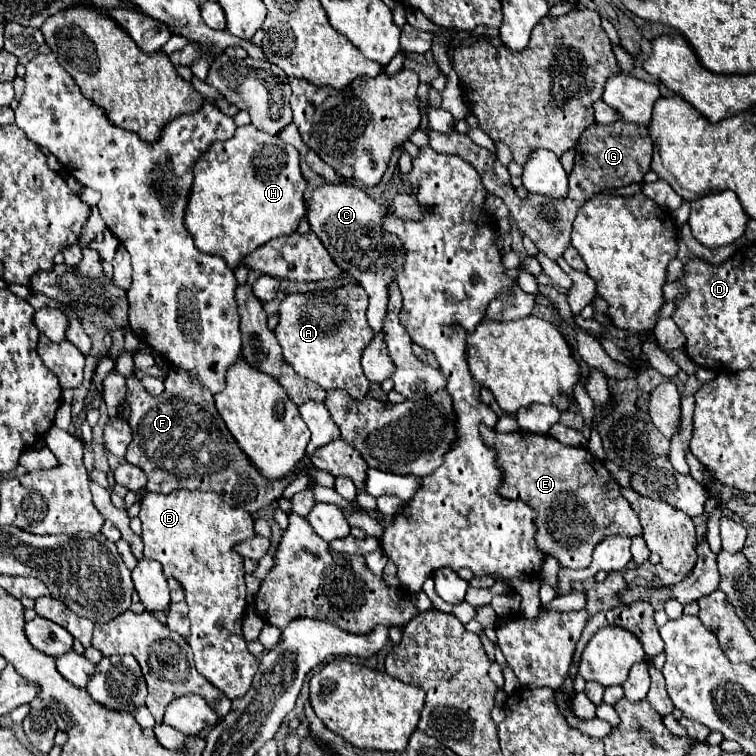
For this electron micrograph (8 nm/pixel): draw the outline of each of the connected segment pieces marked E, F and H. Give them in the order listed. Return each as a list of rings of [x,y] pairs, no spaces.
[[[482,429],[482,437],[498,451],[498,467],[504,471],[500,495],[520,499],[538,511],[536,543],[546,555],[554,555],[562,567],[586,569],[594,547],[608,535],[640,535],[640,521],[600,459],[586,447],[564,445],[550,435],[496,433]]]
[[[170,367],[164,385],[166,385],[166,389],[160,395],[150,395],[150,393],[146,393],[146,389],[140,385],[140,381],[136,377],[128,377],[128,381],[126,381],[126,387],[128,387],[126,401],[130,403],[130,427],[134,431],[134,441],[128,447],[126,461],[140,467],[146,473],[146,477],[148,477],[146,489],[148,491],[152,491],[152,493],[172,493],[174,489],[214,491],[230,507],[240,507],[242,511],[256,513],[256,511],[272,505],[282,495],[284,487],[290,481],[294,481],[300,473],[306,475],[312,483],[334,489],[332,475],[328,475],[326,471],[314,469],[314,467],[306,467],[302,463],[298,463],[296,471],[292,471],[292,475],[286,475],[284,479],[276,479],[276,481],[264,479],[260,475],[260,471],[256,471],[256,467],[252,467],[252,461],[248,459],[248,455],[244,455],[244,451],[240,451],[240,445],[236,443],[236,439],[232,439],[232,433],[228,431],[220,413],[214,407],[212,393],[204,391],[204,387],[200,387],[200,381],[196,377],[192,377],[190,371]]]
[[[252,125],[236,129],[236,135],[214,143],[194,165],[194,185],[186,209],[186,225],[200,251],[220,255],[228,267],[236,269],[244,259],[274,237],[296,231],[300,219],[306,215],[304,191],[308,181],[300,171],[300,157],[292,145],[286,145],[276,135],[268,135]]]

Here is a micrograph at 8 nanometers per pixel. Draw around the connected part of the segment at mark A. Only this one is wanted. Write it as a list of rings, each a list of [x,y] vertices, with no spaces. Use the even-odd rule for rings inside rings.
[[[346,283],[336,289],[326,289],[326,291],[310,291],[310,293],[292,293],[280,303],[278,311],[278,325],[274,329],[276,339],[282,347],[284,359],[294,367],[294,371],[302,377],[308,377],[316,385],[324,387],[324,391],[330,389],[344,389],[348,391],[354,399],[364,399],[368,393],[368,379],[360,367],[360,355],[364,347],[374,339],[374,331],[368,325],[366,319],[366,309],[368,309],[368,295],[358,283]]]

